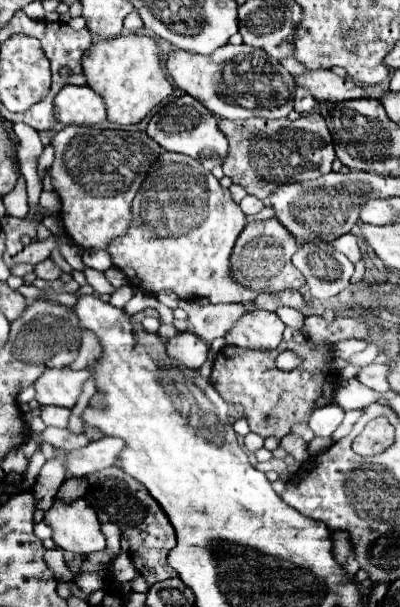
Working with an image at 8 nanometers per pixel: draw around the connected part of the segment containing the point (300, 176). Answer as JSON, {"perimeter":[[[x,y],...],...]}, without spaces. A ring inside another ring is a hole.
{"perimeter":[[[320,112],[304,114],[302,118],[290,122],[284,120],[222,120],[220,126],[230,142],[230,158],[222,164],[224,176],[232,178],[234,184],[240,184],[248,194],[254,194],[260,200],[266,200],[270,190],[286,182],[314,180],[332,170],[334,162],[334,144],[328,132],[326,120]],[[252,144],[252,152],[250,152]]]}

